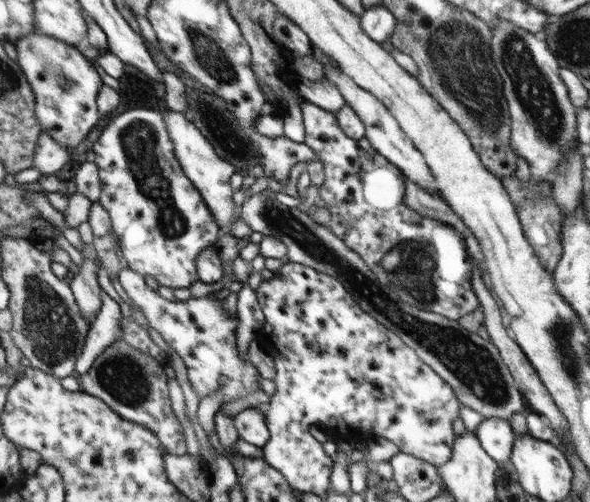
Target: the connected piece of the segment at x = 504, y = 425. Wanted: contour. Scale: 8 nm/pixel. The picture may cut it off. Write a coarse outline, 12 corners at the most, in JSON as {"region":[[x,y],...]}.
{"region":[[485,418],[475,431],[497,463],[511,458],[515,434],[507,420]]}

